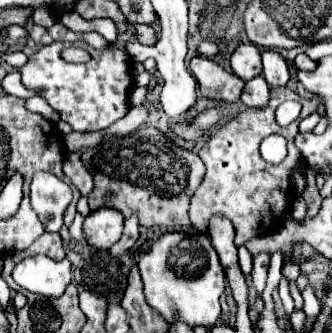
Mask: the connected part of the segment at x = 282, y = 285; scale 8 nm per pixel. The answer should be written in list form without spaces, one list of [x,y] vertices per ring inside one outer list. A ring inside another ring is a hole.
[[[281,278],[278,286],[278,291],[284,311],[289,316],[291,312],[295,309],[295,305],[290,294],[289,282],[286,278]]]

